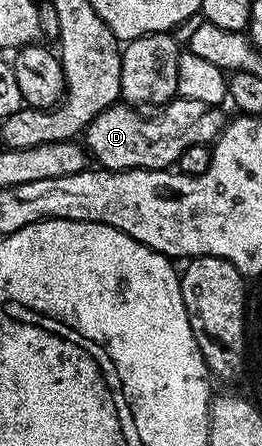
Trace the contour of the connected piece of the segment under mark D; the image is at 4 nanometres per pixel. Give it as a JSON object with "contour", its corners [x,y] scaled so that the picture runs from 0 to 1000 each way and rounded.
{"contour":[[[664,217],[557,265],[557,253],[481,233],[435,233],[389,249],[324,289],[328,334],[397,381],[634,381],[683,361],[691,341],[737,323],[817,321],[859,280],[855,249],[767,224]]]}

